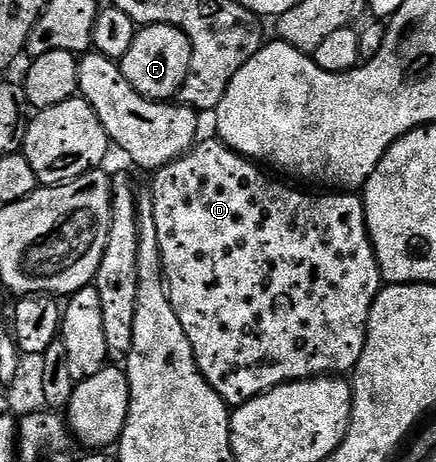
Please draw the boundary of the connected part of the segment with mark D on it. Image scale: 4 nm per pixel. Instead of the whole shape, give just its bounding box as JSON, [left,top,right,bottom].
[150,138,382,406]

